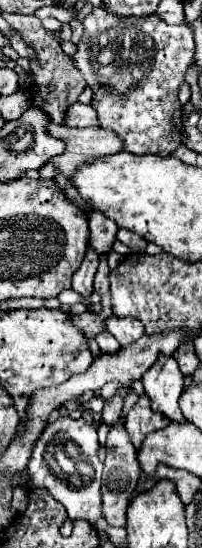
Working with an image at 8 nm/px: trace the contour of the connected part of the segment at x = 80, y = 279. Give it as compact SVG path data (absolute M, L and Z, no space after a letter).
M88 249L86 257L84 257L84 261L82 261L82 265L80 265L80 269L78 269L78 271L74 273L74 277L72 277L72 289L74 289L76 293L80 293L82 303L86 305L88 311L92 311L92 305L86 303L86 299L88 299L88 297L92 295L92 291L94 291L92 279L94 279L96 269L98 269L98 255L96 255L92 249Z

